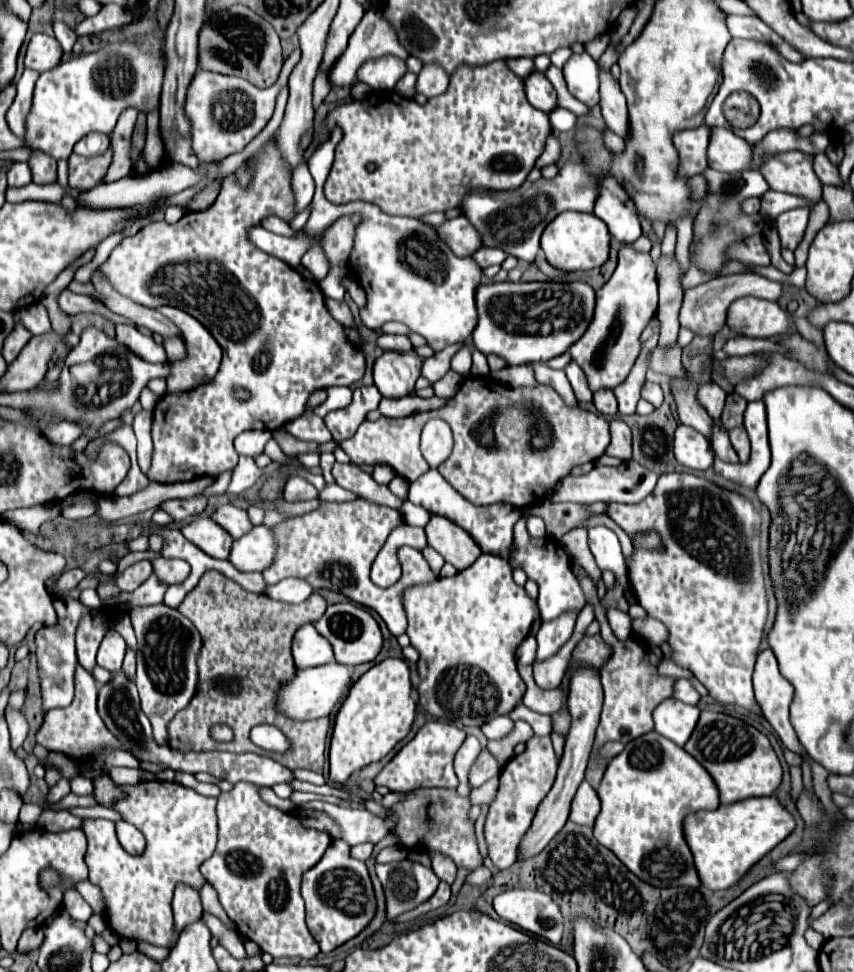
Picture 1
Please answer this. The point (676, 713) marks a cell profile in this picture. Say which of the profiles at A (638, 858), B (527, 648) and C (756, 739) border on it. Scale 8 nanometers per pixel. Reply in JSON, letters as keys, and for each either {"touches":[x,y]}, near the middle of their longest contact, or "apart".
{"A":{"touches":[667,738]},"B":"apart","C":{"touches":[694,727]}}

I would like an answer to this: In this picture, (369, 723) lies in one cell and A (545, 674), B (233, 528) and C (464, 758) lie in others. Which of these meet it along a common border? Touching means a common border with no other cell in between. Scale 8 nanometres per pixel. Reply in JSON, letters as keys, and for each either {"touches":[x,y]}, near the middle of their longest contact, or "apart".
{"A":"apart","B":"apart","C":"apart"}

